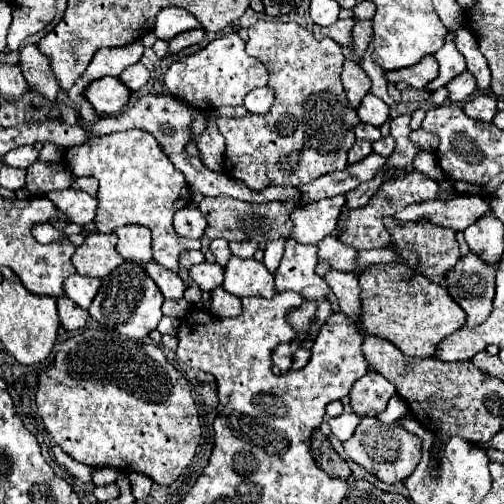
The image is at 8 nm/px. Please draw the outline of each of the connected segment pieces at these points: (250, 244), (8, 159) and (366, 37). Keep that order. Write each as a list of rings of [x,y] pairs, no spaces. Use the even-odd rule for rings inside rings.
[[[232,241],[232,243],[230,243],[230,249],[232,249],[232,255],[246,259],[246,257],[254,257],[258,245],[256,245],[254,241],[242,241],[242,243]]]
[[[16,147],[4,155],[4,163],[18,167],[18,169],[28,169],[34,161],[38,159],[38,151],[34,147]]]
[[[370,21],[356,23],[354,29],[352,29],[352,43],[354,43],[354,55],[358,59],[364,57],[364,51],[368,47],[370,39],[372,39],[372,23]]]

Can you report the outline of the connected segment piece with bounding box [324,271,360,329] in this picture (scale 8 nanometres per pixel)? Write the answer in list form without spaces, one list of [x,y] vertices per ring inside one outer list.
[[[328,271],[324,275],[324,281],[336,295],[340,309],[348,315],[356,315],[356,325],[360,329],[360,289],[358,279],[352,273],[340,273],[340,271]]]

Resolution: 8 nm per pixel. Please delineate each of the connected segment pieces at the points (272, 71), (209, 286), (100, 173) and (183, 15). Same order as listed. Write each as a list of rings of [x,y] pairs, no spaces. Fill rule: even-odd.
[[[258,21],[248,29],[246,53],[262,61],[268,69],[268,87],[274,91],[274,105],[264,115],[246,113],[240,119],[218,119],[218,131],[226,139],[226,157],[222,171],[242,181],[252,191],[262,191],[266,187],[278,185],[300,185],[318,179],[320,175],[342,171],[346,163],[346,155],[354,145],[354,127],[360,123],[356,111],[350,107],[346,93],[340,83],[344,53],[342,47],[332,39],[314,39],[312,31],[300,27],[298,23],[282,23],[282,21]]]
[[[200,263],[190,269],[190,277],[194,283],[200,285],[202,291],[212,291],[212,289],[220,287],[224,281],[224,267],[218,263],[214,263],[214,265]]]
[[[130,129],[130,131],[122,131],[122,133],[110,133],[110,135],[92,135],[90,133],[90,141],[78,147],[70,147],[66,151],[64,161],[72,167],[72,173],[78,177],[96,177],[100,183],[98,189],[98,215],[96,215],[96,229],[100,233],[112,233],[114,229],[122,227],[122,225],[146,225],[152,234],[152,260],[170,271],[178,271],[178,257],[182,251],[190,251],[190,249],[200,249],[200,241],[198,239],[184,239],[178,237],[174,227],[172,227],[172,217],[180,207],[188,207],[192,203],[190,197],[190,189],[188,183],[184,179],[184,175],[172,165],[172,161],[166,157],[166,153],[160,149],[158,141],[142,129]]]
[[[168,7],[168,9],[160,11],[160,15],[156,17],[154,33],[158,39],[170,41],[178,33],[184,33],[184,31],[190,31],[196,27],[200,27],[200,23],[192,15],[188,15],[188,11],[180,11],[178,7]]]

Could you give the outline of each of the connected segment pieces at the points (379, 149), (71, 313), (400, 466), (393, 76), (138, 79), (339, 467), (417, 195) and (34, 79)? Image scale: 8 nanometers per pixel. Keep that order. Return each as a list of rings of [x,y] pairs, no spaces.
[[[388,135],[388,137],[382,137],[382,139],[378,139],[376,143],[372,143],[372,147],[374,147],[374,153],[380,153],[382,157],[388,157],[392,151],[394,151],[394,139]]]
[[[68,297],[58,299],[58,313],[60,313],[60,323],[66,331],[82,329],[90,317],[88,311],[76,307],[76,303],[72,303]]]
[[[362,417],[354,435],[348,441],[344,441],[342,445],[344,445],[346,455],[354,463],[364,467],[368,473],[372,473],[380,481],[394,485],[394,483],[408,479],[408,475],[416,469],[416,463],[420,461],[422,439],[394,423],[386,425],[386,423],[378,421],[376,417]]]
[[[426,55],[420,63],[416,63],[412,67],[404,67],[400,71],[388,71],[388,73],[384,73],[384,77],[388,79],[388,83],[394,83],[394,85],[406,83],[414,89],[422,89],[438,77],[438,63],[432,55]]]
[[[136,63],[136,65],[130,65],[122,75],[120,75],[120,81],[130,89],[130,91],[138,91],[140,87],[146,85],[150,77],[150,71],[142,65],[142,63]]]
[[[314,431],[314,435],[312,435],[312,457],[324,473],[328,473],[336,479],[344,479],[344,481],[350,479],[352,471],[350,471],[348,463],[332,449],[328,437],[322,435],[322,431]]]
[[[408,171],[404,177],[394,177],[388,179],[386,183],[382,183],[380,189],[376,191],[376,195],[368,201],[368,205],[360,207],[360,209],[350,209],[346,213],[344,219],[344,229],[338,231],[338,237],[342,243],[348,243],[352,247],[360,247],[360,249],[378,249],[378,247],[388,247],[390,243],[390,231],[384,227],[382,219],[388,215],[394,215],[396,211],[412,205],[412,203],[422,203],[422,201],[430,201],[436,199],[438,195],[438,183],[434,179],[430,179],[428,175],[420,173],[420,171]]]
[[[26,45],[20,51],[20,67],[30,87],[40,87],[40,91],[44,91],[48,99],[56,99],[60,83],[52,73],[48,57],[38,49],[38,45]]]

